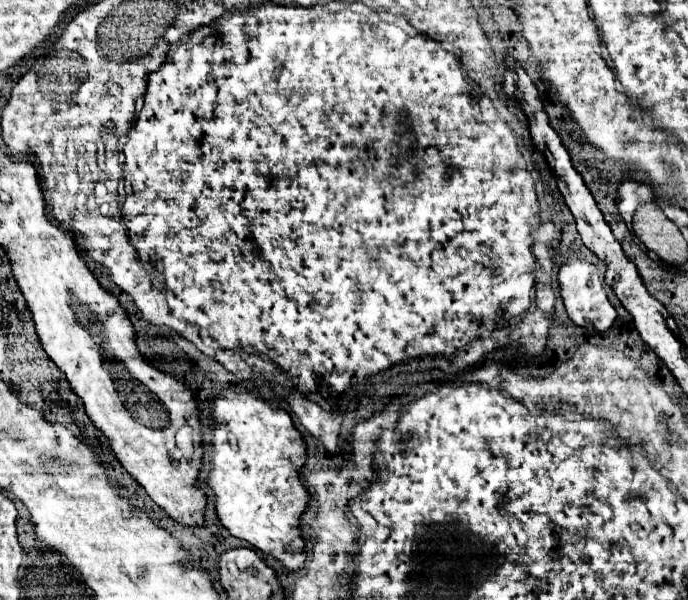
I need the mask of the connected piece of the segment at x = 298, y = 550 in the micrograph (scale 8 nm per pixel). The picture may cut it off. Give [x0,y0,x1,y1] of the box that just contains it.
[207,390,309,570]

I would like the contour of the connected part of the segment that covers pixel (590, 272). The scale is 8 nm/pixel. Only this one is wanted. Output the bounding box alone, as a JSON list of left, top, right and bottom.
[559,252,617,332]

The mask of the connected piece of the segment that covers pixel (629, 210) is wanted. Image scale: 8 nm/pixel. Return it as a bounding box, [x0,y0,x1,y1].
[617,178,649,224]

